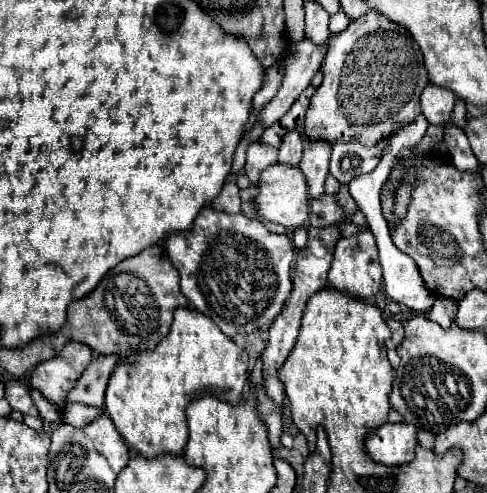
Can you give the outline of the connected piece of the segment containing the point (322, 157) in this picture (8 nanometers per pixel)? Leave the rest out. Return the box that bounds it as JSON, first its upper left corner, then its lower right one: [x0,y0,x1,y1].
[298,141,332,197]

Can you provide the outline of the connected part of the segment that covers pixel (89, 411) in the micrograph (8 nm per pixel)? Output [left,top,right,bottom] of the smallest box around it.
[62,405,104,427]

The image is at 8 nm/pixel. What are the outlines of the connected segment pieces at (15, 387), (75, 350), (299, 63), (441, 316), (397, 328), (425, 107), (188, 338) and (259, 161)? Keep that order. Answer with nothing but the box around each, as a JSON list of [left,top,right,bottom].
[[6,379,38,415],[30,341,92,405],[258,39,326,127],[428,297,458,329],[385,319,404,349],[420,83,456,125],[104,307,248,457],[244,143,278,185]]

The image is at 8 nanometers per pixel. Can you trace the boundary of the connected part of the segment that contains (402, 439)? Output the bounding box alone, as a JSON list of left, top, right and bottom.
[366,423,416,465]

